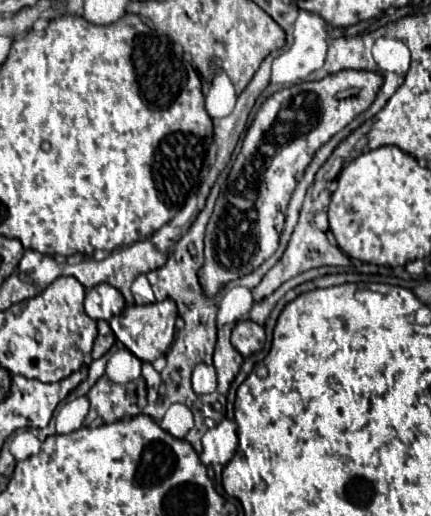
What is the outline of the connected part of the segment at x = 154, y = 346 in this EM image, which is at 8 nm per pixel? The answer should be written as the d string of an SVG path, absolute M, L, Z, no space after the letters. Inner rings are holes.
M164 299L164 301L156 301L156 303L148 303L148 305L126 307L120 315L112 317L109 325L117 341L132 351L140 361L152 363L154 359L162 357L168 351L168 347L172 345L174 335L176 335L176 327L174 327L176 319L178 319L176 303L172 299ZM120 317L122 317L122 321L120 321Z

